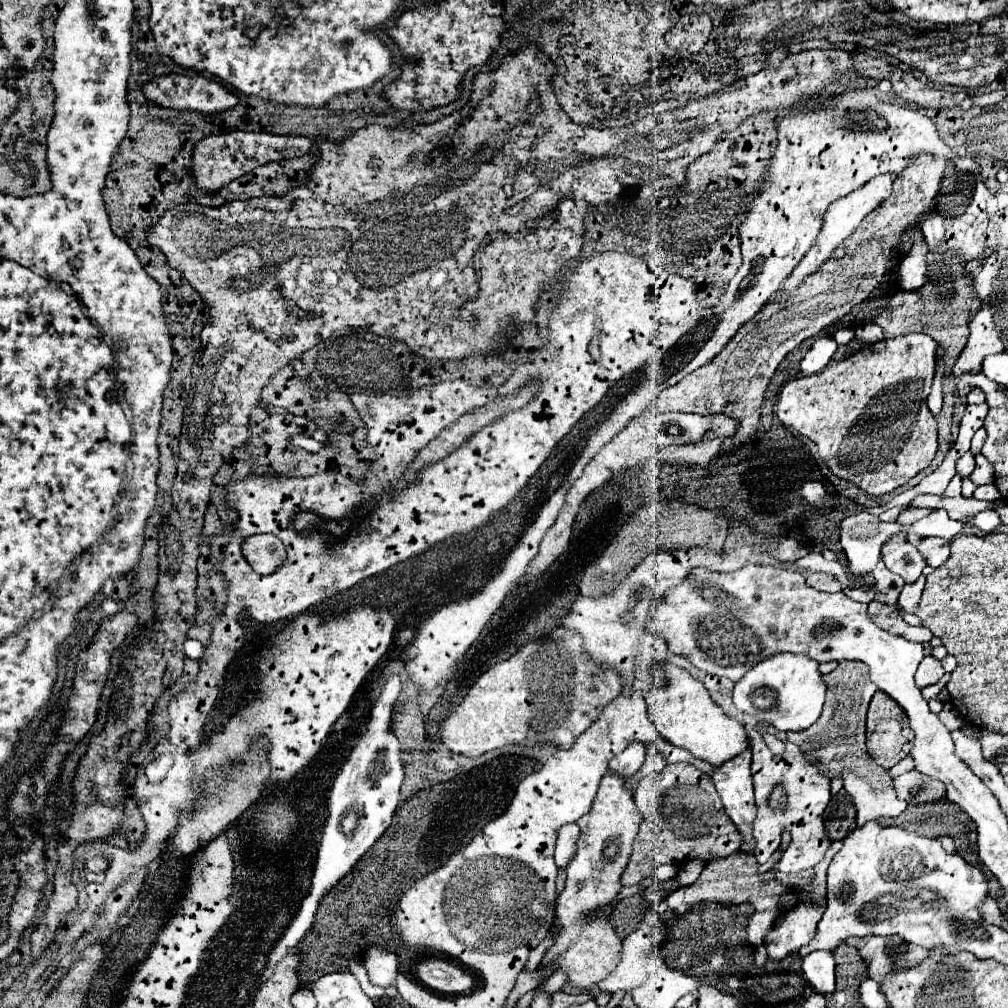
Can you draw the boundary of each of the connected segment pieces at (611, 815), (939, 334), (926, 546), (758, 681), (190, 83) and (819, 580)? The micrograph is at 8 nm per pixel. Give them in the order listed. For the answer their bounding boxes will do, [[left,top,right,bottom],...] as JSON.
[[542,774,642,990],[876,254,982,376],[918,538,950,568],[734,654,826,730],[142,74,240,116],[806,574,842,592]]

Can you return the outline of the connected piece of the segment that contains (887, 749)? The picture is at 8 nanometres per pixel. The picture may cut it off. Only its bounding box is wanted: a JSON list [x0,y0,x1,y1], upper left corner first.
[866,694,914,768]

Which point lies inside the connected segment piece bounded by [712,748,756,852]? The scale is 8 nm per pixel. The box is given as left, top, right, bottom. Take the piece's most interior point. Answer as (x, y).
(733, 780)

